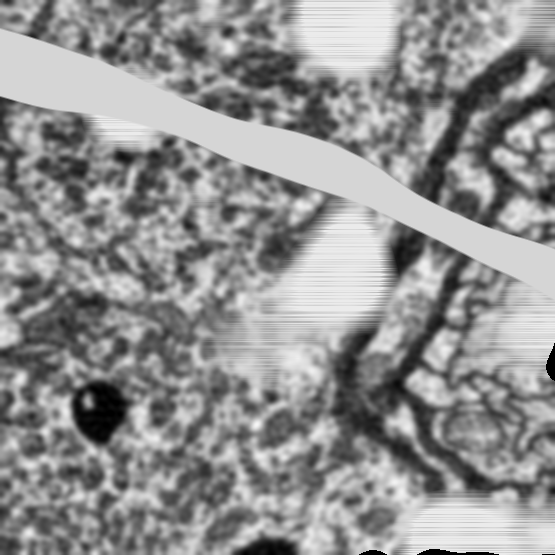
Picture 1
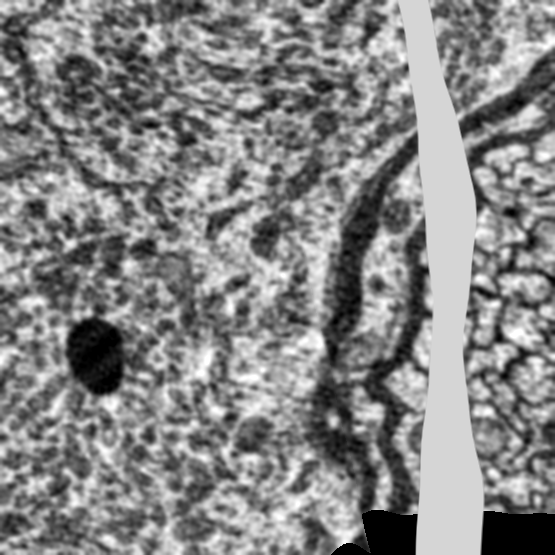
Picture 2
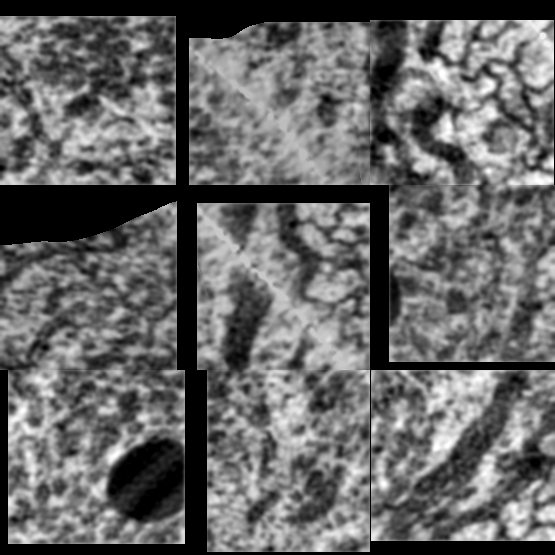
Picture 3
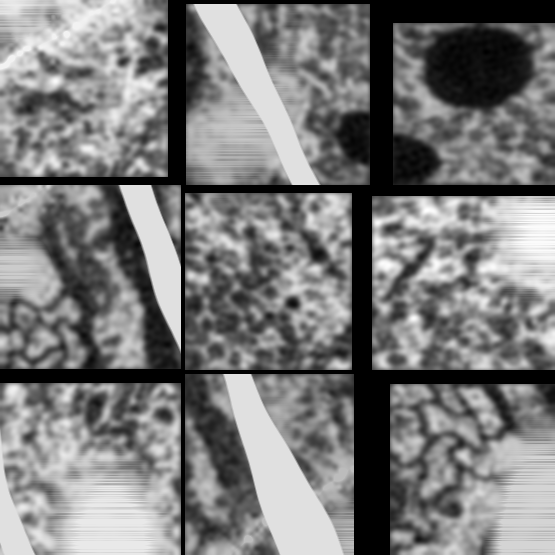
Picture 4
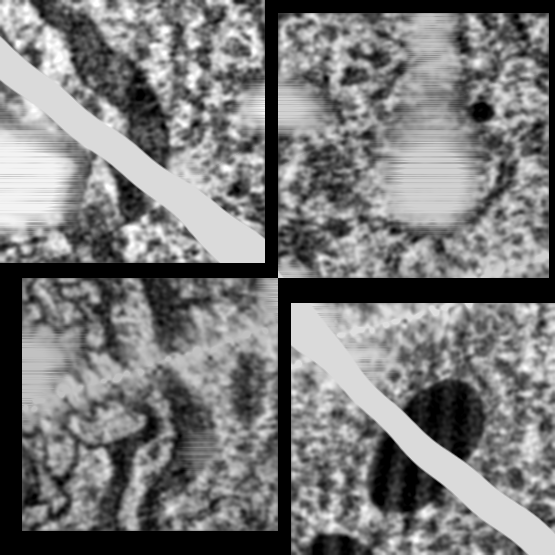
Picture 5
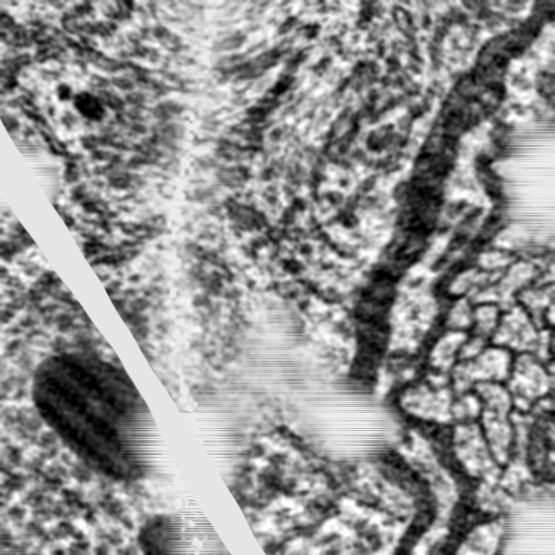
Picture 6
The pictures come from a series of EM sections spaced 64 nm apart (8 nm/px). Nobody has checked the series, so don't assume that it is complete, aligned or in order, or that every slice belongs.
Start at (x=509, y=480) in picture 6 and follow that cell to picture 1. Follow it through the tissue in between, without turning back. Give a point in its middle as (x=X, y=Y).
(x=551, y=416)

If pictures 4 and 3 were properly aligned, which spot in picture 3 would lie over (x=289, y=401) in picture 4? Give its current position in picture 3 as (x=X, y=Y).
(x=428, y=412)

